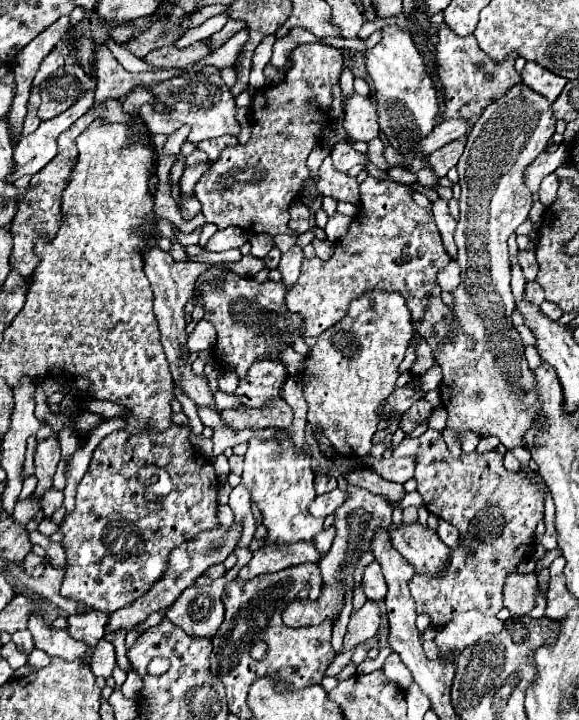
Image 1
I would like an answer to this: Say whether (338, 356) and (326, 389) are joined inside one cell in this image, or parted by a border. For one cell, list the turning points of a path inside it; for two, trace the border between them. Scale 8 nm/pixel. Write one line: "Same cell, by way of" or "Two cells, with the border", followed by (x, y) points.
Same cell, by way of (331, 367)

